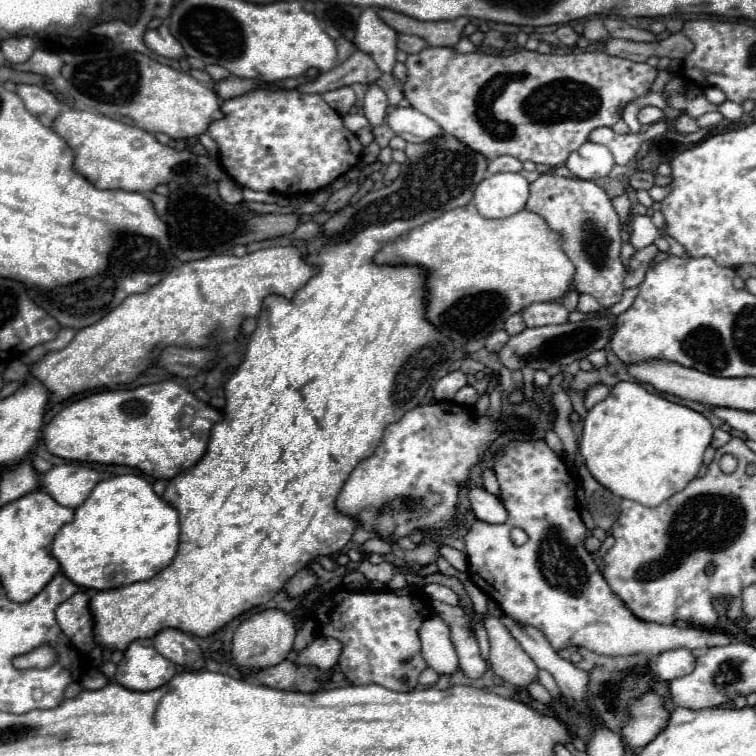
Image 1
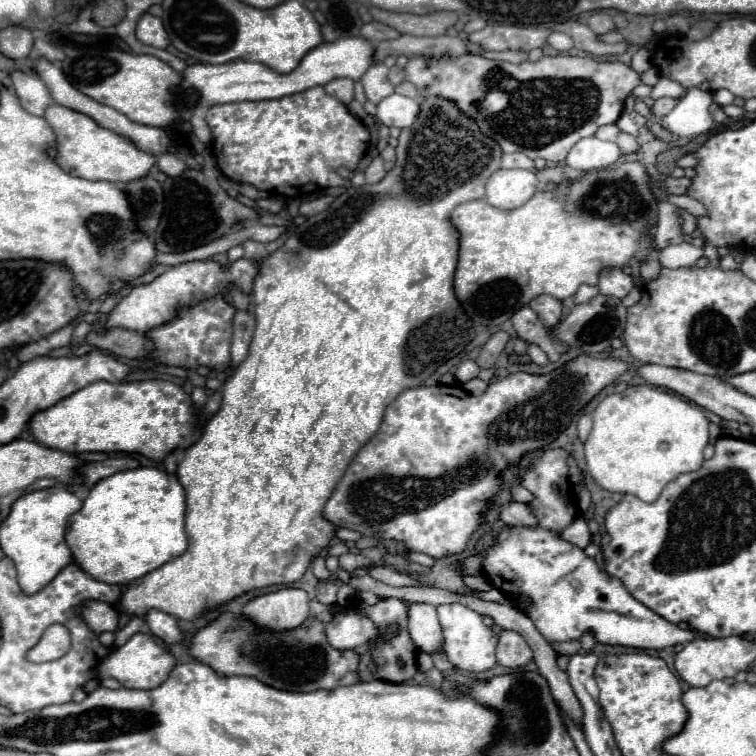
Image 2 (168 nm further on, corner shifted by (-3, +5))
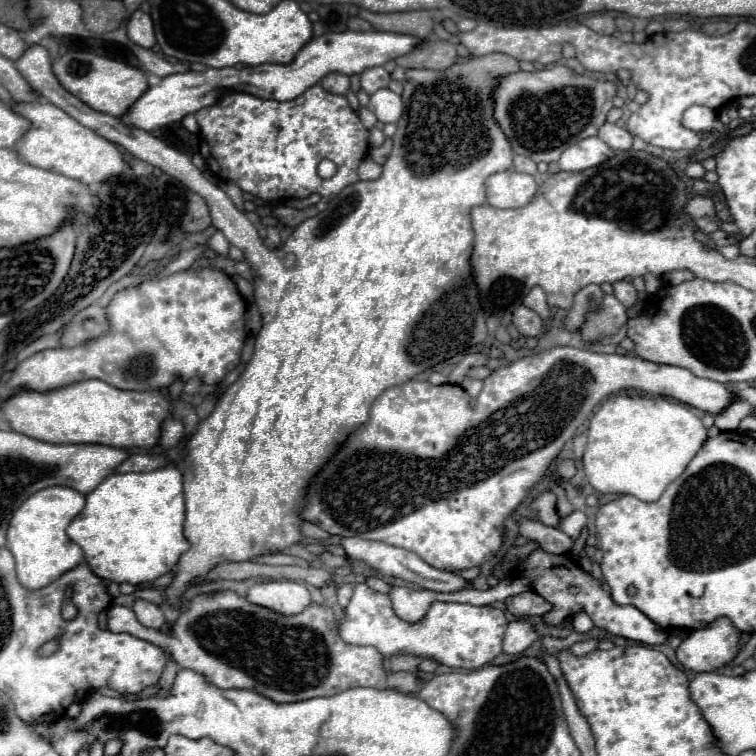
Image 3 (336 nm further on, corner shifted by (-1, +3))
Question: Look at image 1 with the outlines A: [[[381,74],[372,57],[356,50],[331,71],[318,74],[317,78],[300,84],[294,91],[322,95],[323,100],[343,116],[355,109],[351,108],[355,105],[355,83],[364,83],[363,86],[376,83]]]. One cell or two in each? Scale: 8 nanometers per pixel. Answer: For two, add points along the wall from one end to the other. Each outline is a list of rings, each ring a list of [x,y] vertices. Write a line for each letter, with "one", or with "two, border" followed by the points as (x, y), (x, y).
A: two, border (354, 87), (345, 85), (327, 90), (322, 95)

